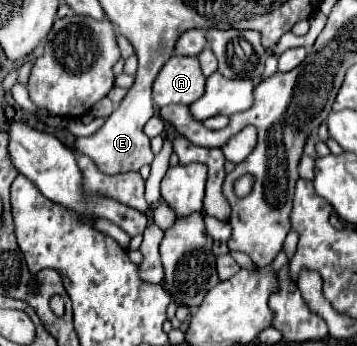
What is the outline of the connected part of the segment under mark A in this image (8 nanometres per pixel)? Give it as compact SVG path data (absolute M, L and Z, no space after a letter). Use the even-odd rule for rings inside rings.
M171 56L161 68L153 84L153 102L163 108L167 104L191 106L205 92L205 76L197 58Z

